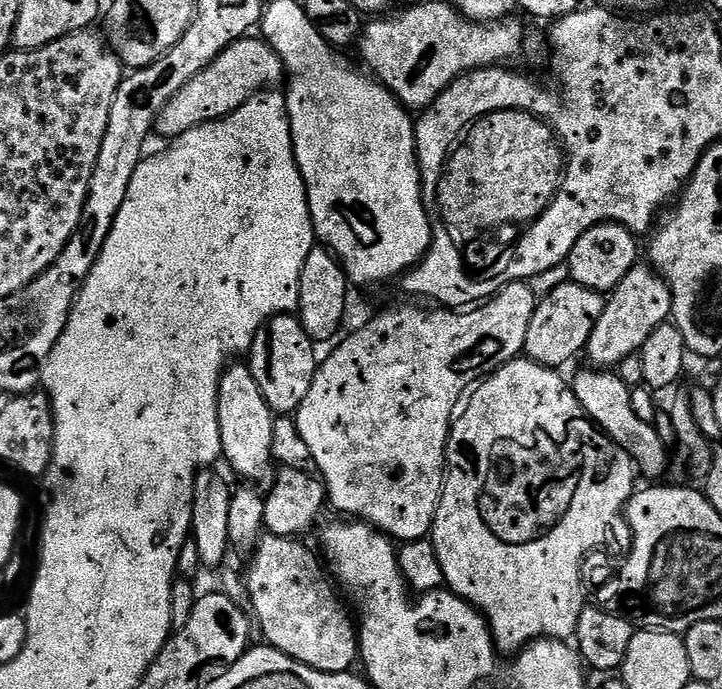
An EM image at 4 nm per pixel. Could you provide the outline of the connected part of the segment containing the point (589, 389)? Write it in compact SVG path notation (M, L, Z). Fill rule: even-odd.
M588 370L571 377L572 392L584 407L584 415L615 444L620 444L626 454L636 463L639 475L660 476L668 468L668 452L664 449L664 440L656 433L656 424L639 420L632 405L633 389L621 382L619 375L612 370Z

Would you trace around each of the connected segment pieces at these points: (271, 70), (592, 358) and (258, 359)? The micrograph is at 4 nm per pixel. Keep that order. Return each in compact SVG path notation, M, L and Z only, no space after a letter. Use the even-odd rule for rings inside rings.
M263 38L252 39L235 40L225 52L214 58L214 62L210 62L210 66L206 66L206 70L186 82L186 86L182 86L182 90L168 100L168 105L156 118L154 132L157 137L165 136L165 141L171 142L177 136L186 134L186 130L222 120L241 108L252 96L275 89L276 83L285 79L284 64L275 50Z
M644 262L637 263L604 301L602 318L598 318L594 334L588 339L586 357L592 363L589 365L618 366L622 358L637 355L646 338L650 338L656 327L665 323L671 314L672 295L667 282L655 268Z
M292 314L275 316L258 330L252 343L250 367L254 382L258 382L258 390L262 390L262 398L266 398L273 414L296 413L306 394L310 394L318 367L316 348L317 345L308 337L299 319Z

